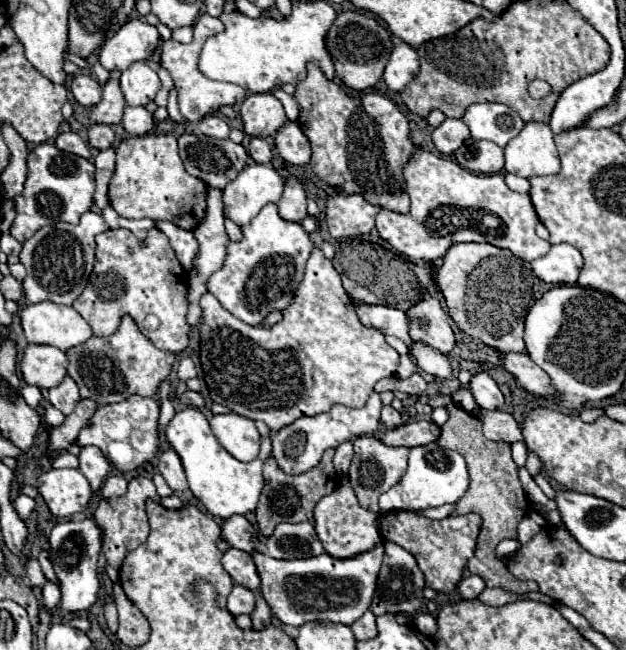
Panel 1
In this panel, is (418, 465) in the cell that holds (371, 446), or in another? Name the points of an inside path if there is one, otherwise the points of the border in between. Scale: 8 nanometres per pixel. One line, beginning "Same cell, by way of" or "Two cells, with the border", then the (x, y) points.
Two cells, with the border (379, 512), (378, 500), (380, 496), (389, 491), (395, 483), (398, 483), (407, 472), (410, 448)

